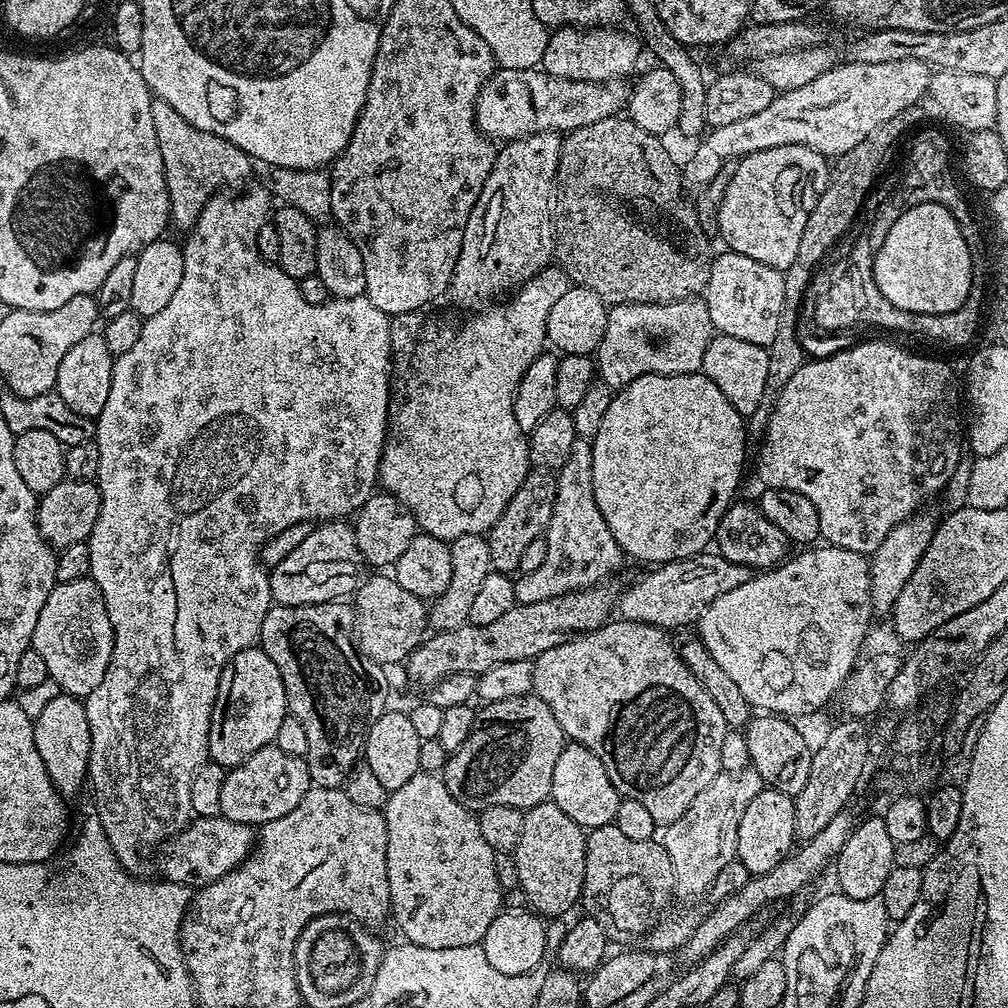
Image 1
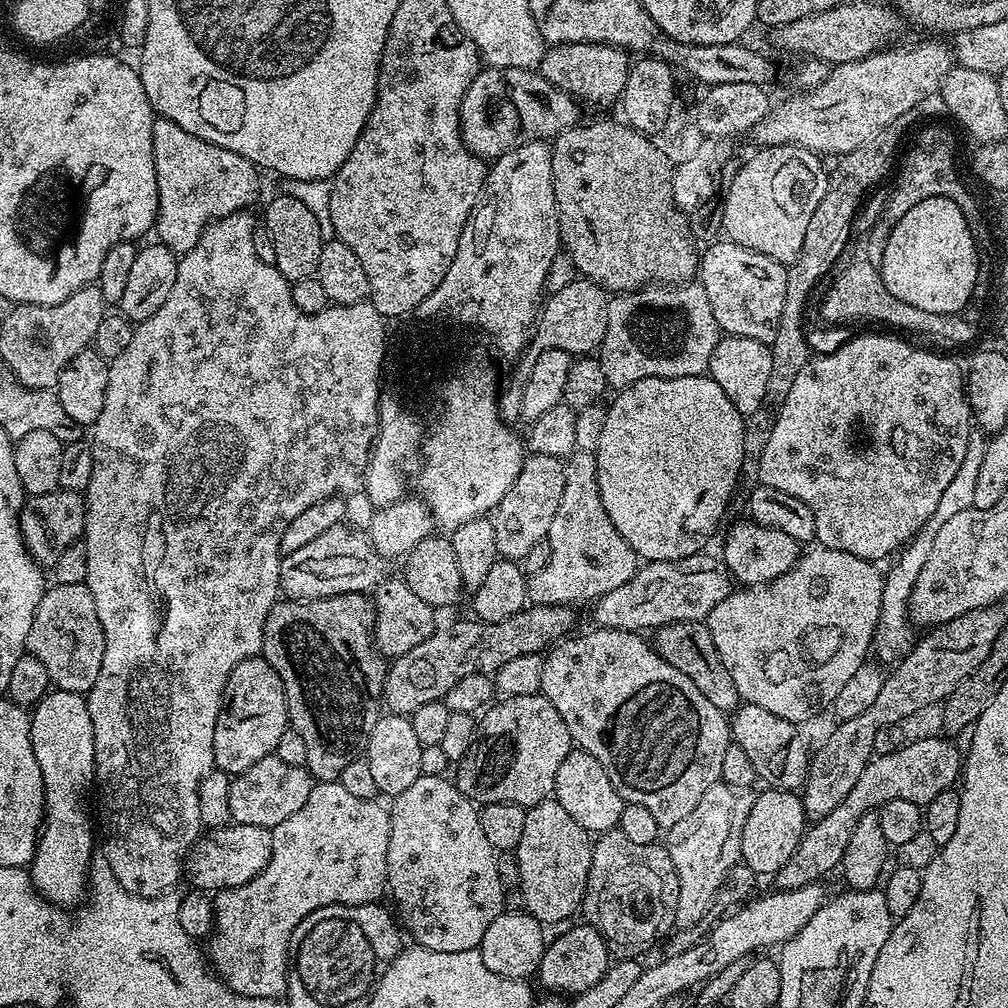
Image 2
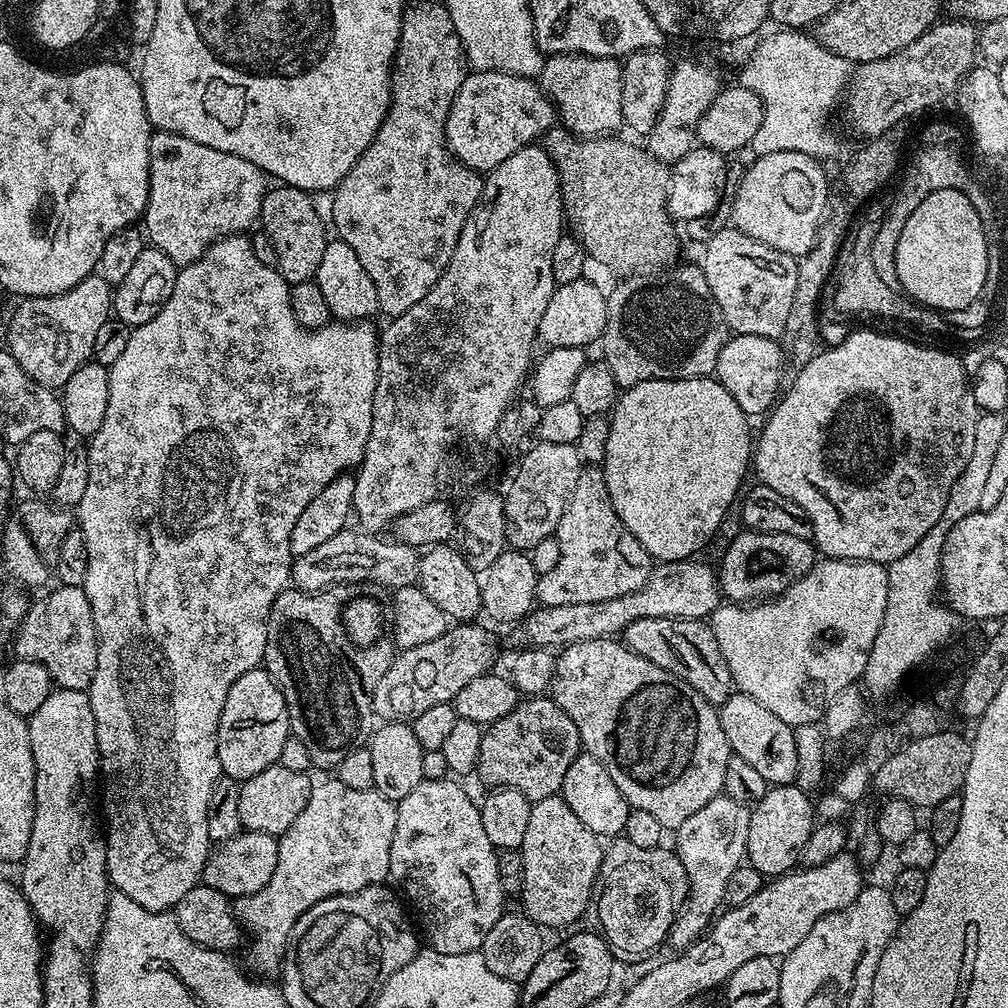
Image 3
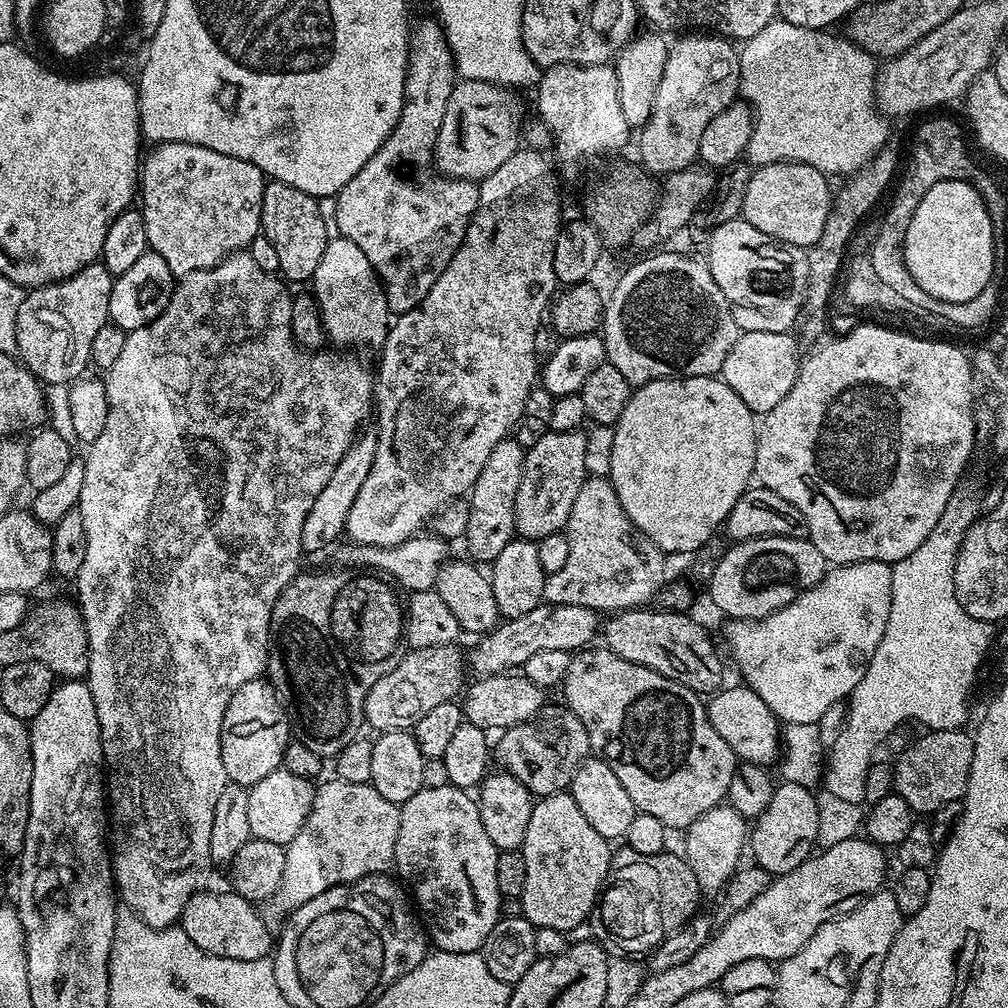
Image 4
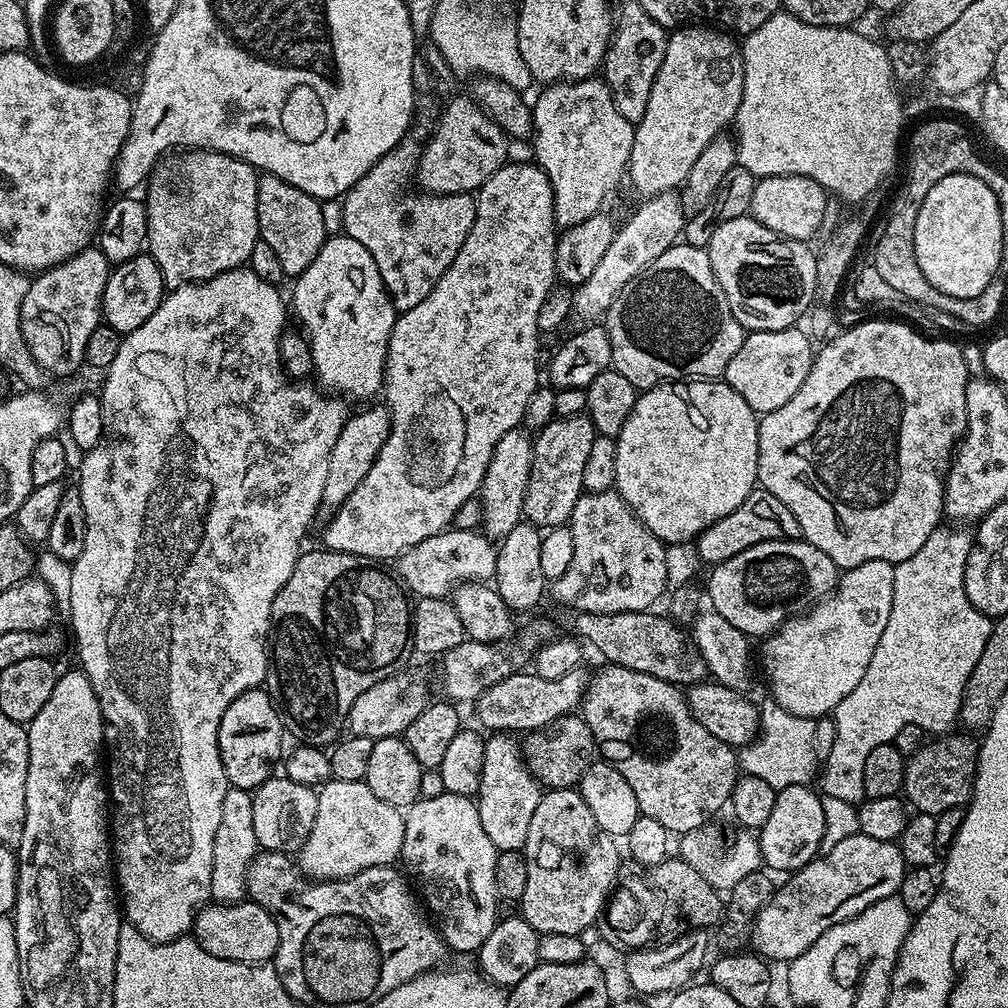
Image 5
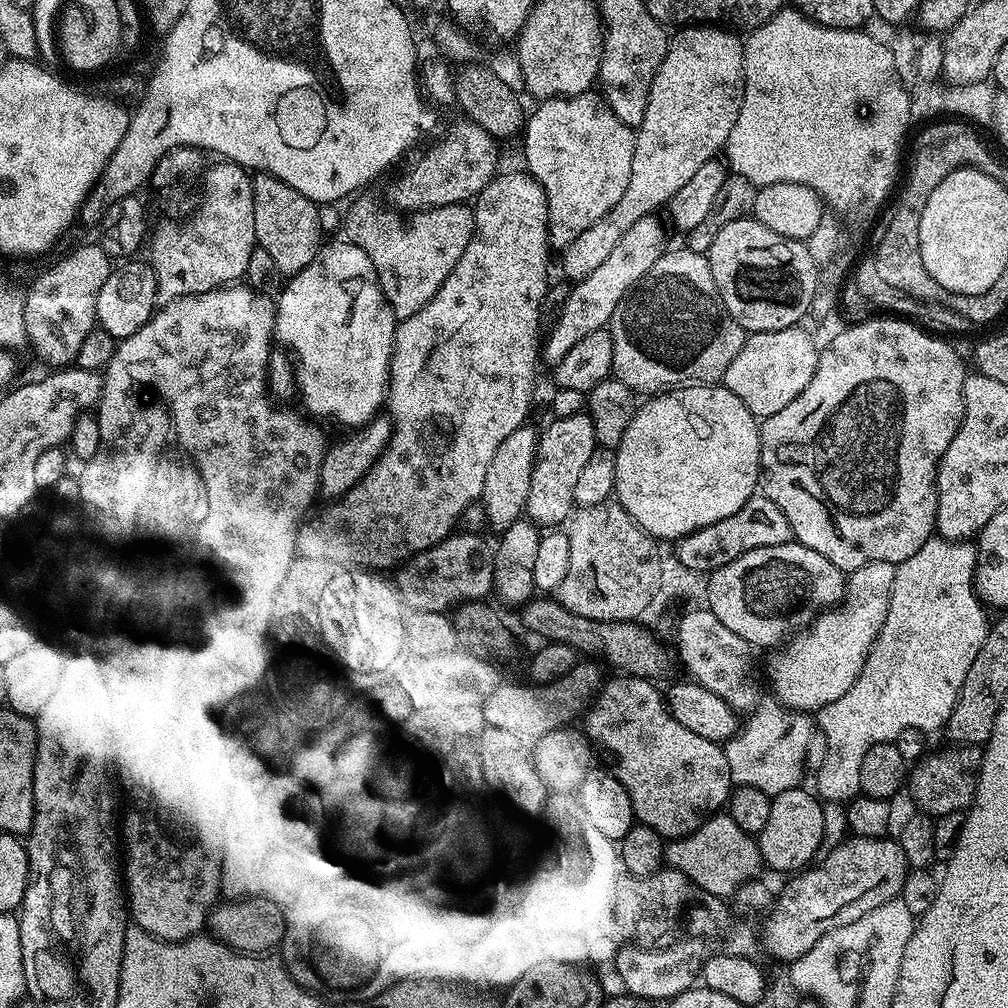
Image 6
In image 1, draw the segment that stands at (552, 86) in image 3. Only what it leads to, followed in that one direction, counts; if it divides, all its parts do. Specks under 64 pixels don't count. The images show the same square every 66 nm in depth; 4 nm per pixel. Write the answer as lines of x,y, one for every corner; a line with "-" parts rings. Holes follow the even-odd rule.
620,26
555,29
546,42
546,50
539,67
551,76
578,82
601,84
607,80
624,80
635,70
636,63
640,60
642,41
639,35
631,31
623,32
622,29

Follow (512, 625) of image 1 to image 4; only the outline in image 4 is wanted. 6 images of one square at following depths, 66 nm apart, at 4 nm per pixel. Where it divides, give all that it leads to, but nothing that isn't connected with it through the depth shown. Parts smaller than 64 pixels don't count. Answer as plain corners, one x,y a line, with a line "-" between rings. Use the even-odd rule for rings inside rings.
447,644
405,651
389,667
388,675
374,682
366,694
364,724
376,728
377,733
391,732
393,728
412,730
415,729
418,718
423,718
429,710
434,710
434,706
442,706
442,702
447,700
455,701
466,684
466,656
458,649
456,644

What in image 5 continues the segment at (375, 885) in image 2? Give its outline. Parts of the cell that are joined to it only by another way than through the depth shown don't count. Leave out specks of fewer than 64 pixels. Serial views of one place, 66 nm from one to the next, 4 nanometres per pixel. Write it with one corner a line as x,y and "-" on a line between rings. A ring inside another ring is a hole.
329,779
317,791
316,797
318,814
304,847
298,852
301,866
312,878
347,878
399,861
404,837
401,809
382,802
363,780

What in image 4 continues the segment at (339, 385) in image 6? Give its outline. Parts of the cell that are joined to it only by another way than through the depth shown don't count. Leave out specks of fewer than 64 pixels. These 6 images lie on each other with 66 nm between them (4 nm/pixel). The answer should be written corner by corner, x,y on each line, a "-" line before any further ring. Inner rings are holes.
339,236
337,240
330,240
326,246
326,254
322,254
322,262
318,262
318,270
314,270
310,281
310,291
316,297
316,304
320,307
320,313
324,319
324,335
329,341
336,344
354,344
356,346
370,346
379,349
388,336
390,327
390,313
384,285
380,282
380,277
376,275
374,266
344,236

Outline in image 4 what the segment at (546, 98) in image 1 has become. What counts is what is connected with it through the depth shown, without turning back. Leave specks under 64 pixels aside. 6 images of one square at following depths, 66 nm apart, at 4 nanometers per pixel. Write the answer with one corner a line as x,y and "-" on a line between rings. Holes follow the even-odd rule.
460,80
450,94
450,102
446,102
446,115
442,117
442,126
438,130
434,153
436,171
442,176
473,182
494,174
494,170
498,170
498,166
513,156
522,144
525,116
516,96
519,95
503,84

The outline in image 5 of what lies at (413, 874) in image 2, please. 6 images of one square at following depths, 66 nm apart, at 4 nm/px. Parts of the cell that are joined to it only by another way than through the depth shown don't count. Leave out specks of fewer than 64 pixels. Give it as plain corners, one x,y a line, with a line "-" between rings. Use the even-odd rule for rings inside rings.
453,792
425,795
404,812
404,837
399,863
405,864
416,875
429,906
444,919
442,940
458,952
473,953
497,926
496,904
501,903
501,898
494,886
496,853
494,842
490,842
486,830
482,830
479,803
471,796
459,796

